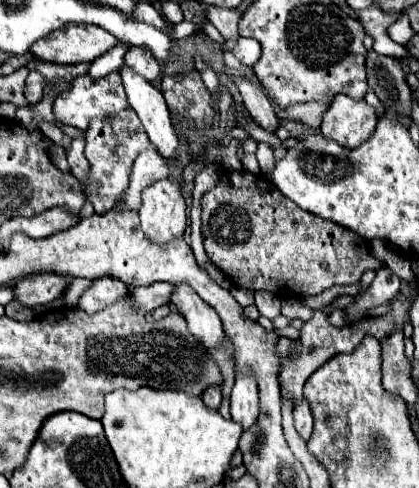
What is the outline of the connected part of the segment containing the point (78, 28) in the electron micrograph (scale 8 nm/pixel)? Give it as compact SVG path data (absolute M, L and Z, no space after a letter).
M70 25L70 29L62 29L62 33L52 33L46 41L38 41L30 53L34 53L42 61L60 63L60 65L76 65L76 63L92 63L102 53L108 53L116 47L116 37L96 25Z

